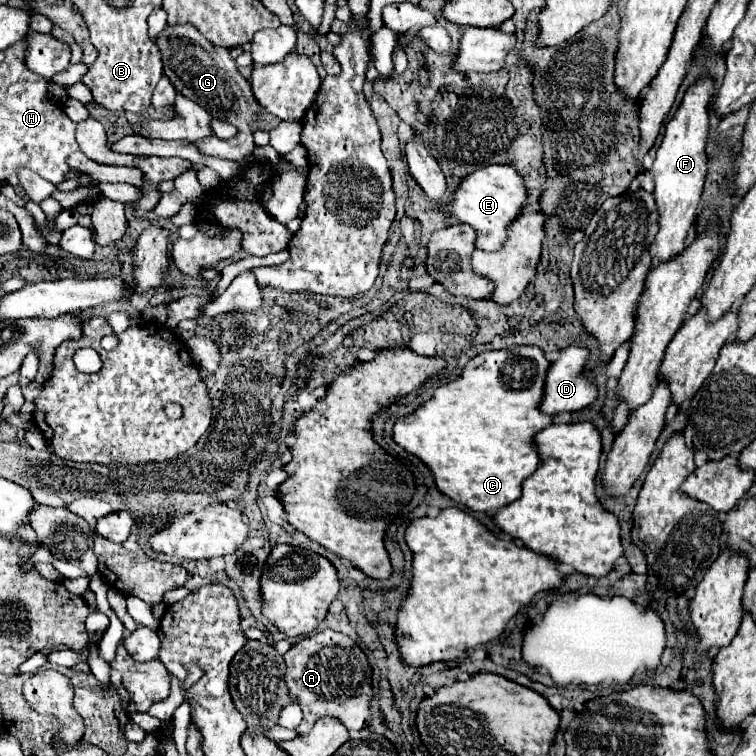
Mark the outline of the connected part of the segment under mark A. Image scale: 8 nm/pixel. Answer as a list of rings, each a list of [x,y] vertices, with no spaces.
[[[332,629],[314,633],[312,637],[292,645],[284,655],[284,663],[288,693],[298,701],[304,713],[302,723],[296,727],[298,735],[306,735],[322,717],[340,719],[340,723],[350,731],[362,731],[366,727],[372,699],[370,665],[364,651],[348,635]]]

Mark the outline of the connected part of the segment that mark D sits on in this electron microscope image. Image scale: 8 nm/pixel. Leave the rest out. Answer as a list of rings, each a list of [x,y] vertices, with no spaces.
[[[582,347],[560,349],[558,359],[552,361],[552,365],[548,369],[548,377],[544,381],[544,401],[540,403],[544,413],[556,415],[562,411],[580,411],[580,409],[588,407],[590,403],[594,403],[596,385],[584,377],[586,359],[588,359],[588,349],[582,349]]]

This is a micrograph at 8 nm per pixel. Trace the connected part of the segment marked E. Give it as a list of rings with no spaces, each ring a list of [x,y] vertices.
[[[488,165],[466,175],[458,185],[458,189],[454,191],[452,199],[440,205],[438,211],[448,213],[460,223],[470,225],[476,231],[476,241],[474,241],[476,249],[494,251],[502,247],[506,239],[506,229],[520,215],[524,201],[526,201],[524,177],[520,177],[520,173],[510,165]]]

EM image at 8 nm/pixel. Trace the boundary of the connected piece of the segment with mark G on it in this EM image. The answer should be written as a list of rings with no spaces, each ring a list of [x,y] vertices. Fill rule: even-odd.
[[[166,25],[156,35],[156,47],[162,55],[164,73],[172,81],[178,93],[184,97],[190,97],[192,101],[200,103],[210,115],[218,119],[226,119],[238,127],[238,133],[232,139],[222,140],[216,136],[196,142],[196,147],[202,155],[228,159],[228,161],[242,161],[246,153],[252,153],[256,147],[252,141],[252,129],[250,125],[258,121],[258,103],[252,95],[250,83],[238,73],[234,59],[230,57],[230,51],[218,45],[212,45],[194,25]]]

